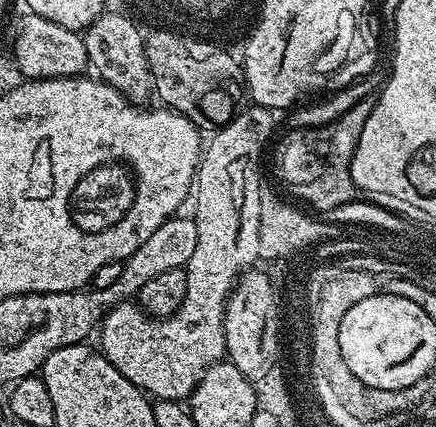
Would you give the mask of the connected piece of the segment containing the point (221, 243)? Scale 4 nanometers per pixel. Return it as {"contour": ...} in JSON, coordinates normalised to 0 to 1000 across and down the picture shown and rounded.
{"contour":[[[573,246],[567,260],[539,267],[516,293],[470,337],[459,363],[454,407],[450,412],[450,457],[454,478],[445,485],[440,511],[450,527],[450,585],[427,637],[427,684],[422,705],[397,738],[356,742],[335,735],[314,707],[291,705],[268,710],[229,759],[234,806],[229,820],[303,902],[312,902],[337,927],[356,937],[433,937],[445,918],[445,904],[468,883],[468,874],[493,850],[507,850],[521,838],[516,785],[500,785],[500,738],[516,747],[518,707],[532,677],[532,658],[544,644],[580,628],[594,614],[583,597],[585,578],[599,569],[599,546],[589,536],[594,454],[606,445],[606,429],[592,412],[592,379],[601,372],[601,351],[628,307],[628,279],[622,253]]]}

